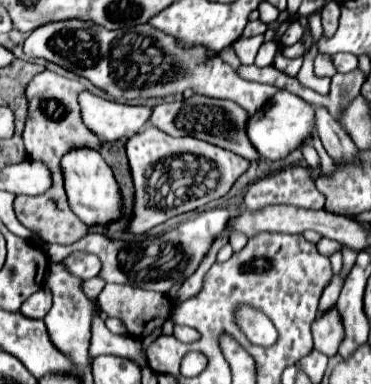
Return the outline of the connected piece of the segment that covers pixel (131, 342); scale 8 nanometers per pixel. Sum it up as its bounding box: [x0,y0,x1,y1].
[89,311,147,368]

